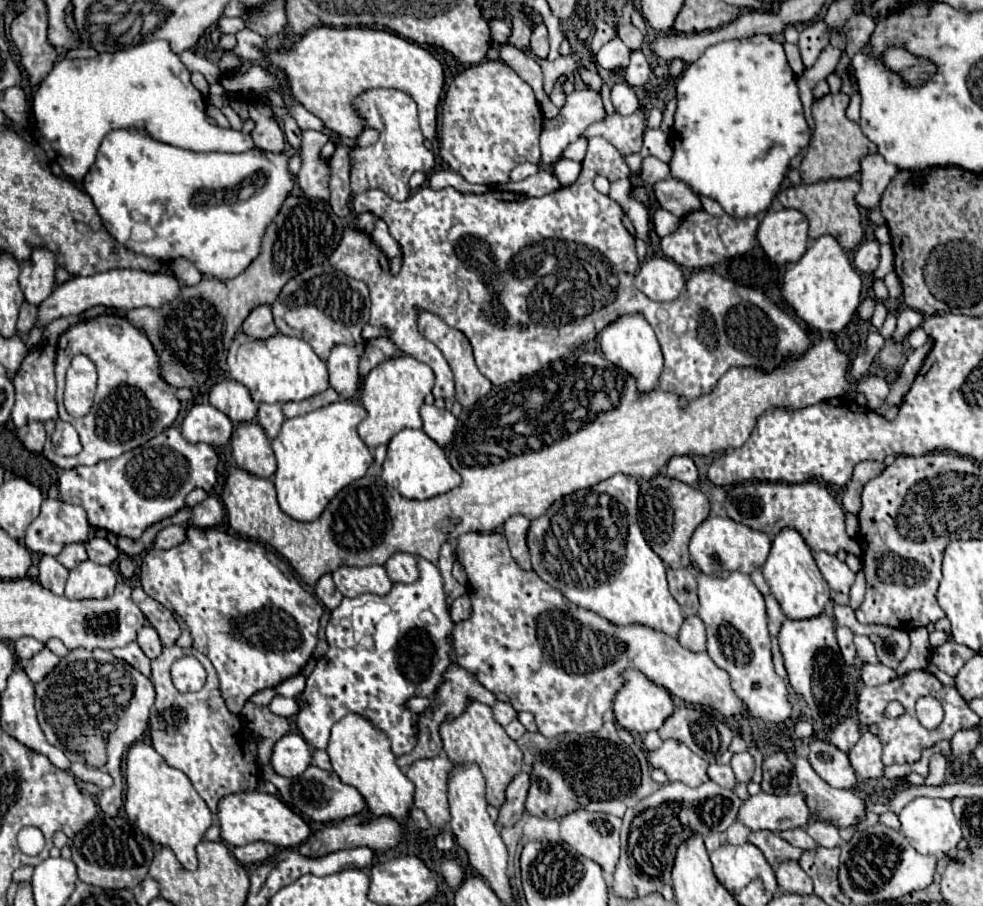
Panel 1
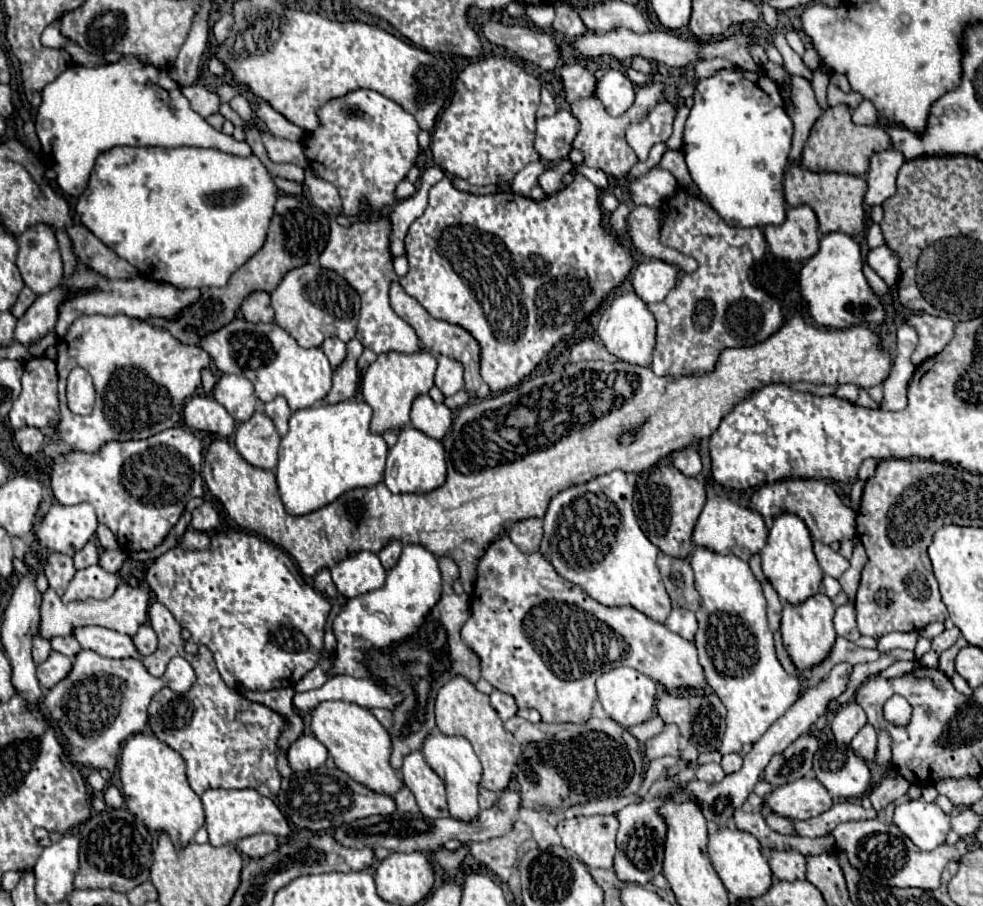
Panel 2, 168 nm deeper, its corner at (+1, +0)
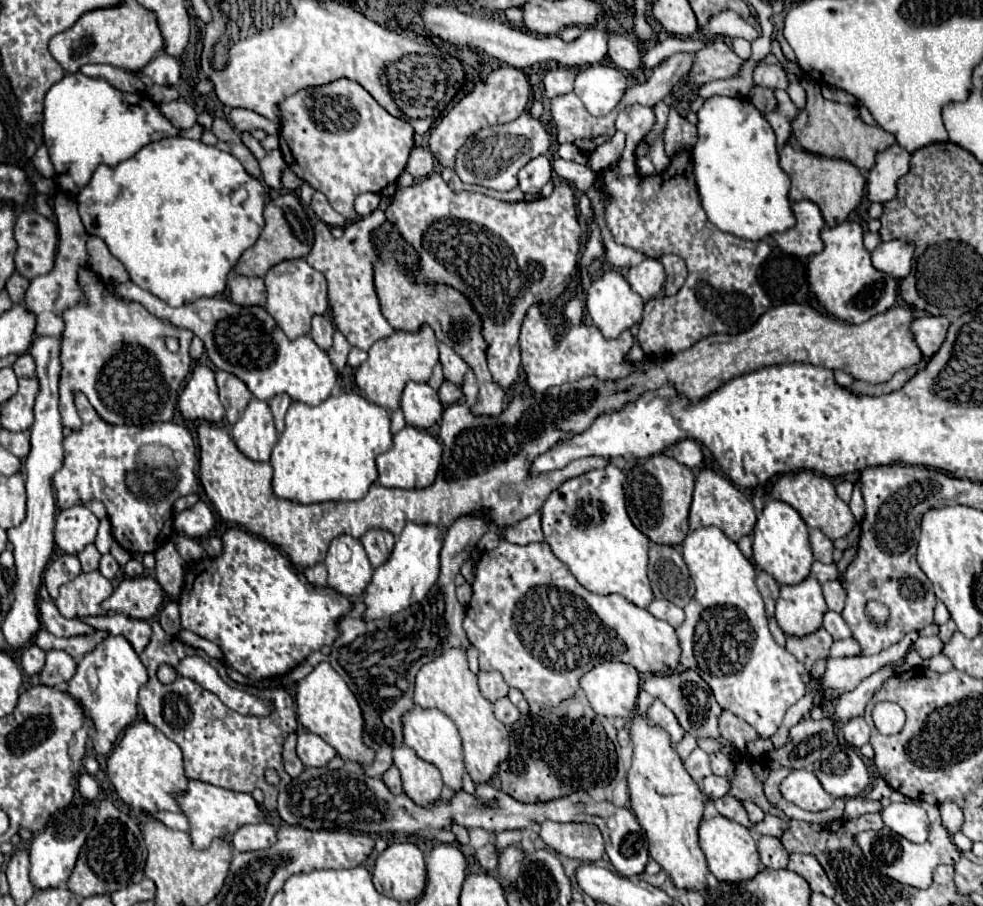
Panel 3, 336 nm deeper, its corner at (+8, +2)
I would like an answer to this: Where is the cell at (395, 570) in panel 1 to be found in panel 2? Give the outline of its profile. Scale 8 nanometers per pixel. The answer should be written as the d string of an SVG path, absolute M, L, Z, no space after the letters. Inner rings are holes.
M390 541L390 543L378 553L378 557L380 557L380 561L382 561L382 567L384 567L386 571L390 571L390 569L398 563L400 553L402 553L402 543L400 543L400 541Z

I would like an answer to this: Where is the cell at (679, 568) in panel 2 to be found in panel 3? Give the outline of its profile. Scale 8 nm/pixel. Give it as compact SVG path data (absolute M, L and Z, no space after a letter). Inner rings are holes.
M649 545L649 581L657 599L667 599L679 607L685 607L695 595L687 565L671 545Z

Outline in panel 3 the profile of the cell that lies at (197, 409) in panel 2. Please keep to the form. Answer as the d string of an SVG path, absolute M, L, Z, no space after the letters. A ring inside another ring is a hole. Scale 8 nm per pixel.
M197 363L193 373L179 395L179 411L185 419L205 419L211 423L221 423L225 409L217 395L215 373L209 365Z

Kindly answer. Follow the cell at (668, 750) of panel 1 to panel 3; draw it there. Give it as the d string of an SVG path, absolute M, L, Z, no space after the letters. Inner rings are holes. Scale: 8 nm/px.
M659 699L653 701L651 709L647 711L647 717L653 725L659 725L663 727L669 735L671 735L671 741L673 745L677 745L681 739L683 739L683 727L679 725L675 713L671 713L671 709L667 709L667 705L663 705Z

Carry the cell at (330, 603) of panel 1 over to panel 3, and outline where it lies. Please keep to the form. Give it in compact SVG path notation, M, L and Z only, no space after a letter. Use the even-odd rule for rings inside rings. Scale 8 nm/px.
M317 563L317 565L305 569L305 577L307 577L309 583L323 587L327 583L327 569L325 569L323 563Z

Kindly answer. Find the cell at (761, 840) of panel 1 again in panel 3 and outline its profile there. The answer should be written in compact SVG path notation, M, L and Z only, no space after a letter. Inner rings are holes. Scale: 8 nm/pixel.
M731 795L721 797L719 801L713 801L713 805L717 807L717 811L719 811L723 817L733 819L733 821L737 821L737 823L741 823L741 825L745 825L745 827L749 827L749 825L751 825L751 821L749 821L749 817L747 817L747 813L745 813L745 809L743 809L741 801L737 801L735 797L731 797Z

